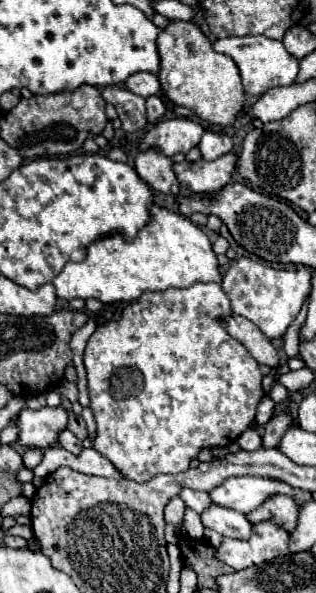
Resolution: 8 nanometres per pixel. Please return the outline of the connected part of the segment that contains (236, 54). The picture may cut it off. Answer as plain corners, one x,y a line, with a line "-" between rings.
229,36
213,42
213,50
219,54
225,54
233,58
237,64
241,78
243,78
243,90
251,96
261,96
273,86
289,86
295,82
299,72
299,60
291,56
281,40
271,40
267,36

